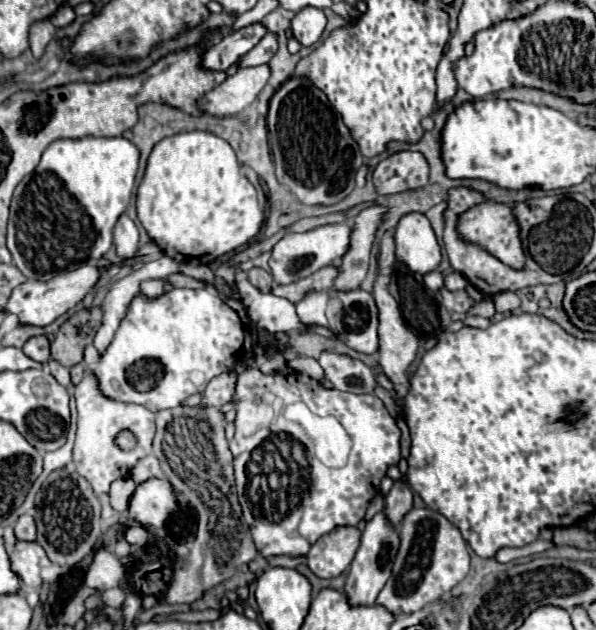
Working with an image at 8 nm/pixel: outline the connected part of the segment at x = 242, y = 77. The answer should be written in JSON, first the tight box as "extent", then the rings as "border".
{"extent":[198,63,270,117],"border":[[[268,63],[258,67],[240,67],[238,73],[234,73],[222,85],[206,93],[198,101],[198,107],[202,113],[218,117],[240,113],[258,97],[268,79],[270,79]]]}

